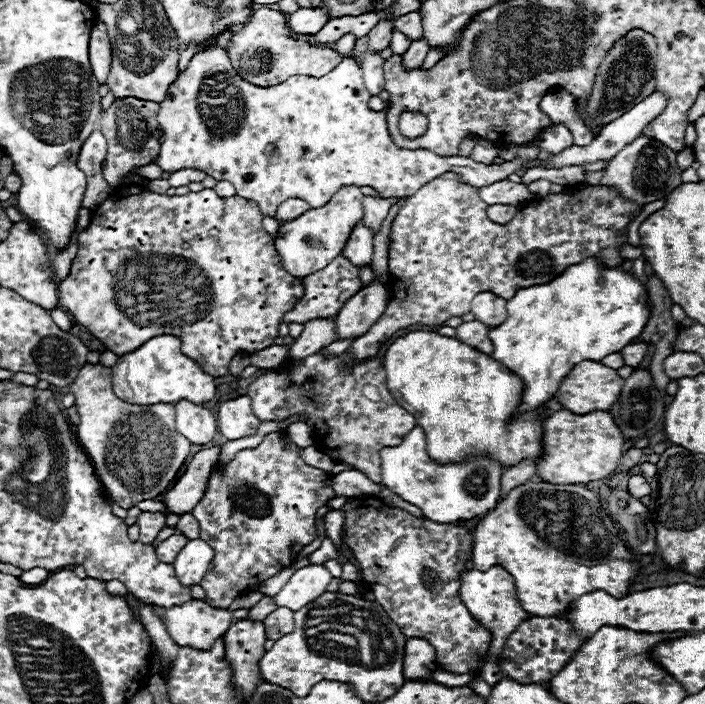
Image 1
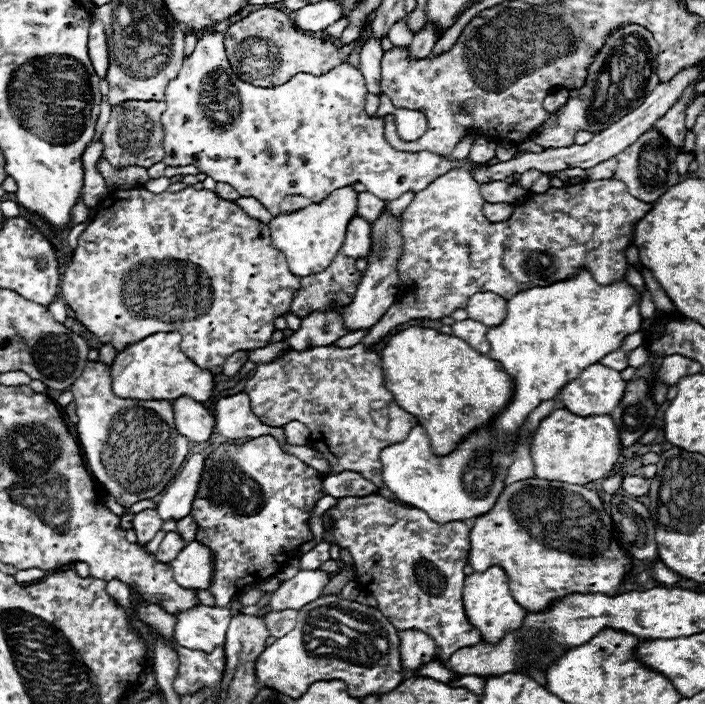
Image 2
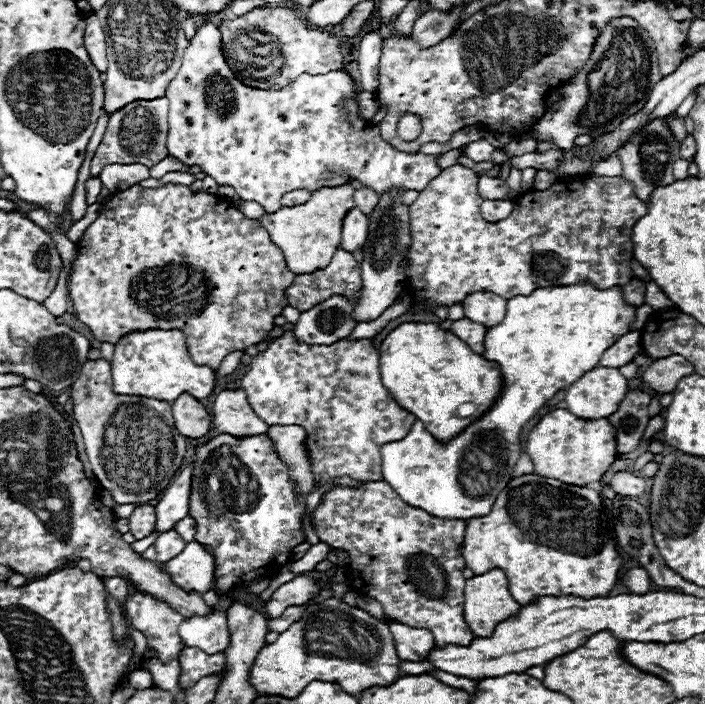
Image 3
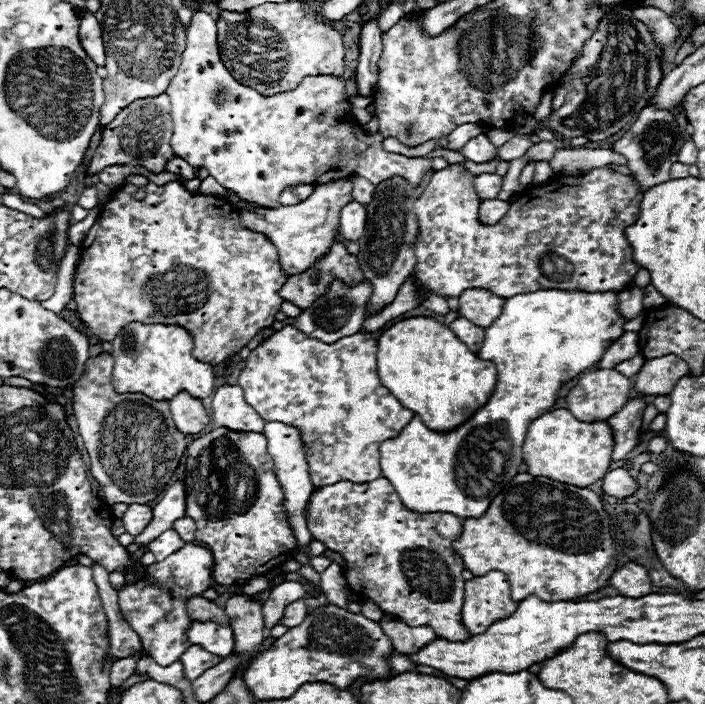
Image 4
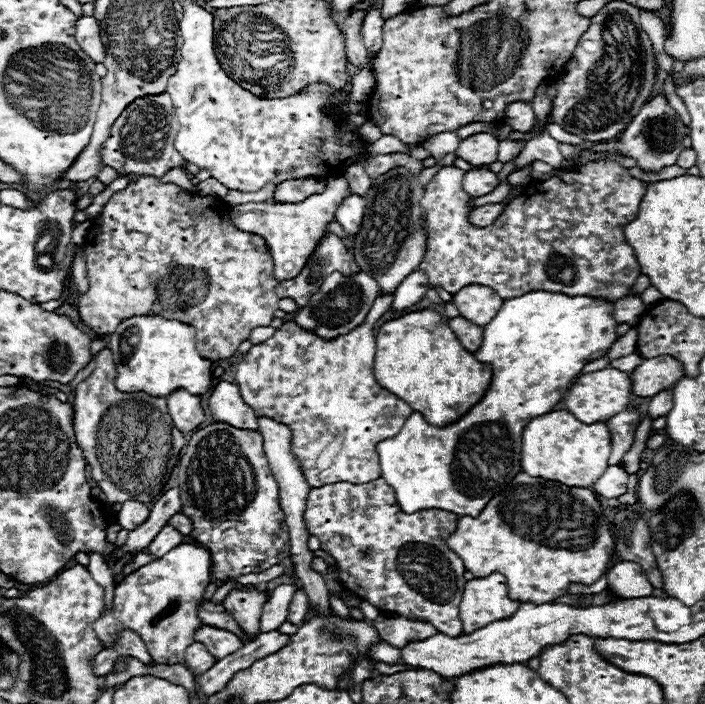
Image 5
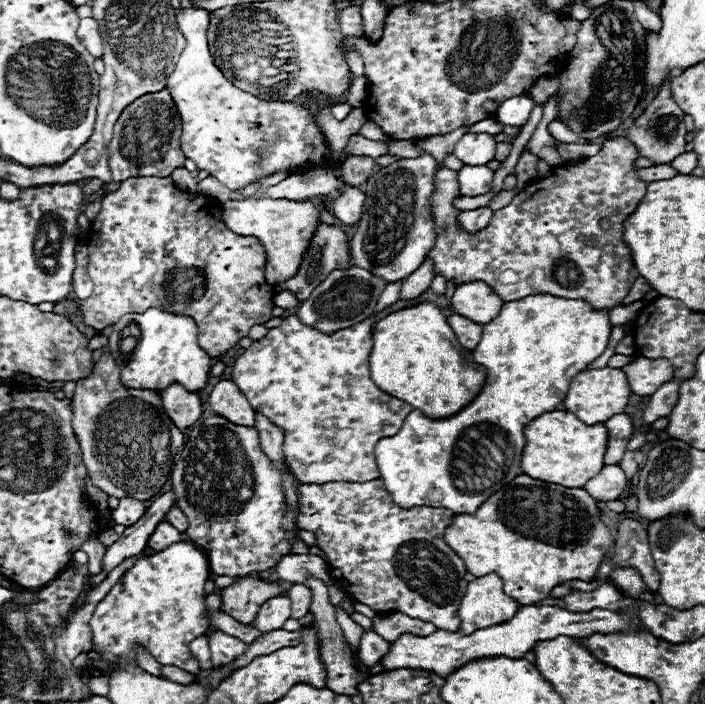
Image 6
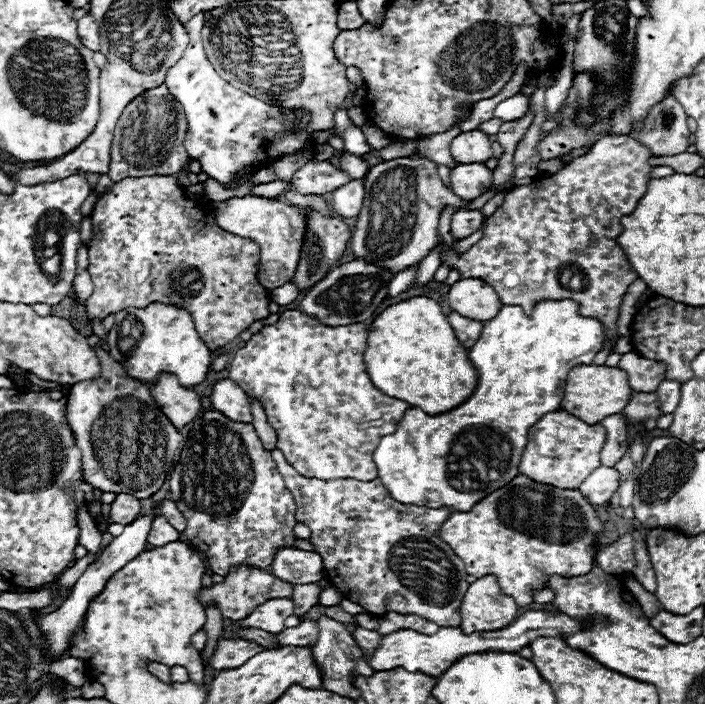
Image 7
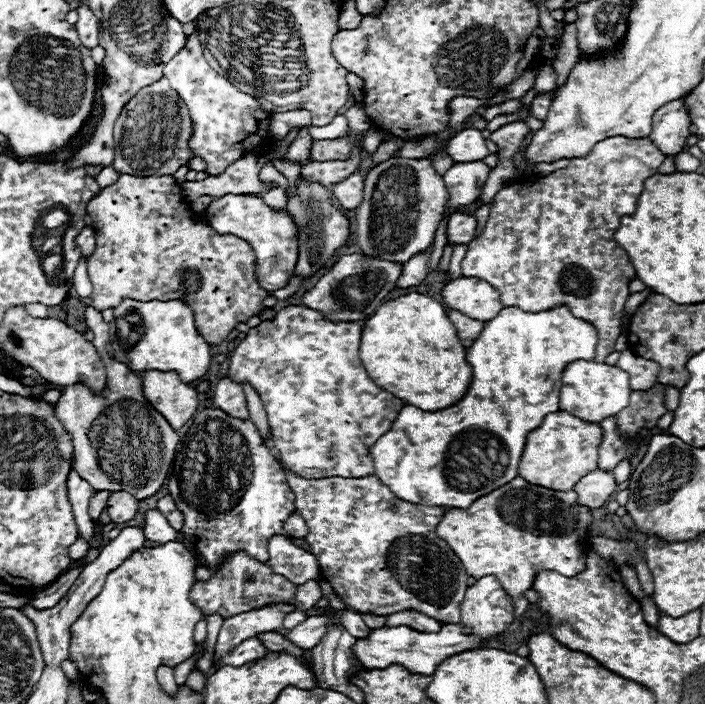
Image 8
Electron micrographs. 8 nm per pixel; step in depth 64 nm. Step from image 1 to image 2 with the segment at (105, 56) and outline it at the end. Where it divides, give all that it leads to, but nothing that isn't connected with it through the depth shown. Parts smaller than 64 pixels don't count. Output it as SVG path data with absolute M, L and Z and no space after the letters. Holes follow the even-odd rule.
M92 18L92 24L90 24L88 52L90 52L94 72L100 78L106 78L108 64L110 64L110 60L108 60L108 40L106 40L106 34L104 34L104 26L96 18Z

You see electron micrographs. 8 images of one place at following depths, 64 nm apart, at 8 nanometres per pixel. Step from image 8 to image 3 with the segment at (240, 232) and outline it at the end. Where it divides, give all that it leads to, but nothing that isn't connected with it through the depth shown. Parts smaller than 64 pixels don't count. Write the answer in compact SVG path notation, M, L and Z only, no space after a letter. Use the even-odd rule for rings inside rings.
M344 184L340 188L322 188L314 192L308 204L294 208L280 208L274 214L264 214L260 224L268 230L270 240L284 252L286 264L294 274L308 274L326 268L340 248L342 220L354 206L354 188Z

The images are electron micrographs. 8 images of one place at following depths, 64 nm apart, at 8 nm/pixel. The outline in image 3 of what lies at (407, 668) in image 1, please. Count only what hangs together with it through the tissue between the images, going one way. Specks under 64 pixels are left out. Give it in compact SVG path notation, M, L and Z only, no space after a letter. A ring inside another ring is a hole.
M390 624L398 658L404 662L420 662L428 658L430 650L434 648L434 636L424 628L410 628L404 624Z

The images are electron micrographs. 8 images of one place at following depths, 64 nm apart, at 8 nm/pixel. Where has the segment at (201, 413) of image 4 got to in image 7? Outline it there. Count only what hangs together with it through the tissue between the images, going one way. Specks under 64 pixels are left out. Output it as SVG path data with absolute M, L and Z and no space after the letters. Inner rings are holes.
M160 376L158 384L150 386L150 392L176 428L190 424L202 408L200 396L194 390L180 386L176 376Z

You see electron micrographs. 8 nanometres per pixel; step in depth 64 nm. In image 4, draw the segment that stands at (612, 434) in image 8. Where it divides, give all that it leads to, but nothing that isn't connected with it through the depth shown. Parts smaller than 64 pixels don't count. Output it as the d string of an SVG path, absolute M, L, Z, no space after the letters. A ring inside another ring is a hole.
M644 396L630 398L620 412L616 412L614 416L608 418L608 424L614 430L612 462L624 460L626 454L630 454L636 448L638 436L640 436L640 428L642 428L644 408L646 408Z

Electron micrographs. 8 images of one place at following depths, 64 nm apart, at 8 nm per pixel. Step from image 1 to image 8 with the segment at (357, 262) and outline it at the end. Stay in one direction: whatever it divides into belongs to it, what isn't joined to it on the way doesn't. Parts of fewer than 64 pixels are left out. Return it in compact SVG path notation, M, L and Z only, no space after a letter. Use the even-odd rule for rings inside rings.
M354 172L348 180L332 186L332 194L344 212L352 212L362 204L364 196L362 186L364 186L364 176L360 172Z

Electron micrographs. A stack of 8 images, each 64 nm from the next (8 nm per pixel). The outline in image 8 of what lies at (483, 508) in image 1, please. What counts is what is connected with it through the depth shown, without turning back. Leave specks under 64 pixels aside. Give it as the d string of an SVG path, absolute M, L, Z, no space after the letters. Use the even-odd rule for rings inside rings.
M566 304L542 312L522 312L516 306L502 308L496 318L484 324L484 330L466 352L466 360L474 370L468 394L458 404L438 412L424 412L406 404L392 428L372 446L376 476L400 500L424 506L470 508L474 500L518 476L518 464L528 432L538 428L546 414L558 410L564 368L576 360L592 360L596 344L596 328L590 322L576 318Z

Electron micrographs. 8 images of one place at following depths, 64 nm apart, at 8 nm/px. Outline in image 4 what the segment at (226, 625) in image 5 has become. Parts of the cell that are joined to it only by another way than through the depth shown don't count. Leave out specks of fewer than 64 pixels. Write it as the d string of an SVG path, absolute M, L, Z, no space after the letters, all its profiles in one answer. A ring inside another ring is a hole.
M200 594L186 600L186 610L188 616L194 620L216 620L218 624L228 624L228 616L224 614L224 608L202 598Z

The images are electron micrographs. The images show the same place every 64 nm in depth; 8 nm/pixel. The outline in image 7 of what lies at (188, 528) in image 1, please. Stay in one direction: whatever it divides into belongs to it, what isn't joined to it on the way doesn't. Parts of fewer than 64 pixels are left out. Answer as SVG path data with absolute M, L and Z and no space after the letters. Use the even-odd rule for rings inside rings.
M166 500L166 502L164 502L162 516L164 516L178 532L184 532L184 528L186 528L186 518L182 516L182 512L178 510L178 506L176 506L172 500Z

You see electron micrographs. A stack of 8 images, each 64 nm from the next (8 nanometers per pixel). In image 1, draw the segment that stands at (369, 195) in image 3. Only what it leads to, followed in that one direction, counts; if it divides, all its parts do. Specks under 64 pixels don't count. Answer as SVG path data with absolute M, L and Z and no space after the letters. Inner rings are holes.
M364 198L364 218L362 224L368 226L372 232L378 232L384 218L388 216L388 210L392 204L396 204L400 198Z

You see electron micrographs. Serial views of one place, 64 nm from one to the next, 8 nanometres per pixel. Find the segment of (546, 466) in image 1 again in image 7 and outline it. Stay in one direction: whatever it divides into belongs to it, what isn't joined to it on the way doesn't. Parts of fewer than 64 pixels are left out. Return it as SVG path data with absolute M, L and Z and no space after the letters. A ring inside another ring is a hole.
M564 410L548 412L528 430L528 444L520 460L520 474L542 484L574 490L600 466L600 450L604 442L606 430L602 424L590 426Z

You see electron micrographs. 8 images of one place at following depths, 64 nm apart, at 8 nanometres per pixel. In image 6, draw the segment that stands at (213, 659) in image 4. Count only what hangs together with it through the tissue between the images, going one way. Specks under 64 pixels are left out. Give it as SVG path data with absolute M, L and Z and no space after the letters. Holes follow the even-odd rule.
M198 636L196 640L192 640L192 644L190 644L190 652L192 652L192 656L198 660L200 670L210 670L210 668L212 668L210 648L208 648L208 642L204 640L204 636Z

